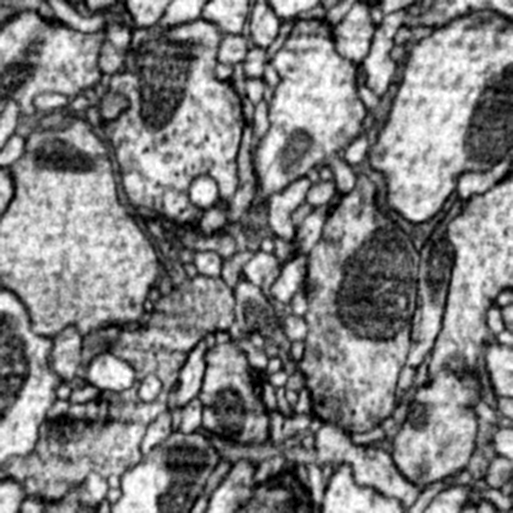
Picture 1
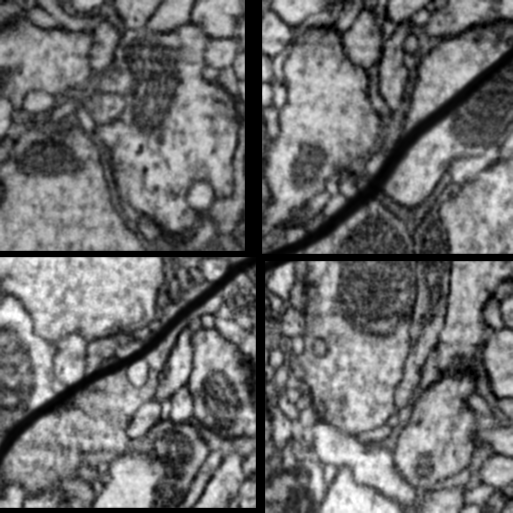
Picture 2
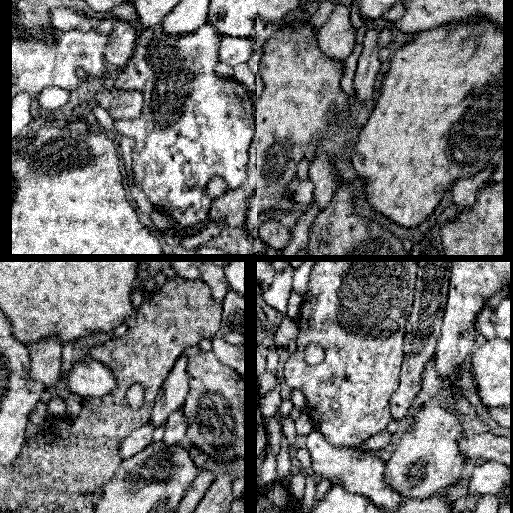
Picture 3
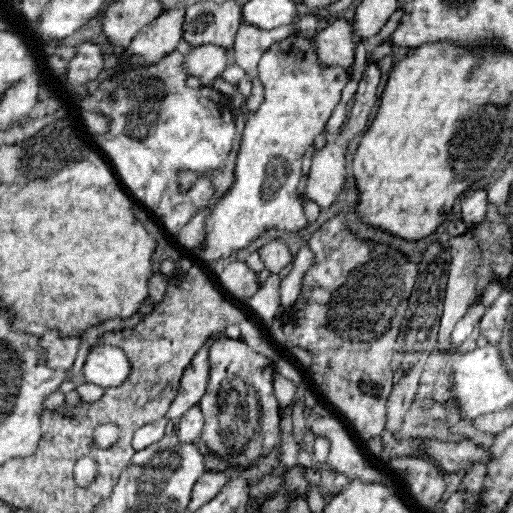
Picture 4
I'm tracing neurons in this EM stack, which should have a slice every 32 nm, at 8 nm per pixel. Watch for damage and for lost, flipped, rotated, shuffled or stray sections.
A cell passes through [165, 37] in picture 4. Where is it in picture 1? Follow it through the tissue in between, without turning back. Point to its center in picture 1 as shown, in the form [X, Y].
[189, 5]

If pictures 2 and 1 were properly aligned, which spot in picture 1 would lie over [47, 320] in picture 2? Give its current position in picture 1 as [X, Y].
[41, 317]

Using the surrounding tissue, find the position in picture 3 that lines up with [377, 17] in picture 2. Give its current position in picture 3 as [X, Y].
[355, 11]

